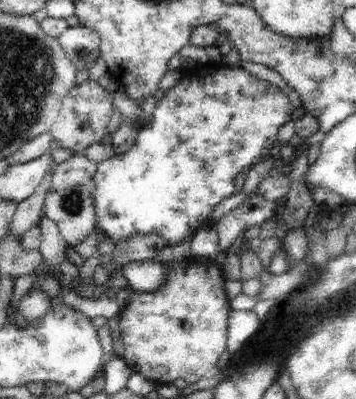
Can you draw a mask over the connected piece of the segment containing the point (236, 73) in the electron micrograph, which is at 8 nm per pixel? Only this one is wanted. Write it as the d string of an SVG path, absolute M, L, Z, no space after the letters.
M239 65L227 66L226 69L216 69L214 73L210 73L210 75L206 73L204 77L202 77L202 73L198 73L194 77L182 77L174 87L165 92L162 99L156 102L156 109L150 115L148 122L139 131L133 147L127 152L114 154L110 156L110 159L97 163L94 178L96 190L93 192L93 206L95 209L95 220L97 221L94 232L97 232L97 235L100 236L107 235L115 244L120 239L128 239L128 237L134 237L134 235L150 235L152 233L163 237L168 247L182 245L187 236L190 236L195 230L201 229L201 227L196 225L196 221L206 219L208 213L212 213L214 206L218 205L222 199L226 199L226 197L230 197L238 192L234 185L234 179L236 179L238 173L244 169L250 169L250 167L262 161L264 157L271 155L270 149L277 141L278 131L286 121L291 119L294 109L294 106L290 104L286 93L282 89L274 84L270 84L268 81L261 81Z

